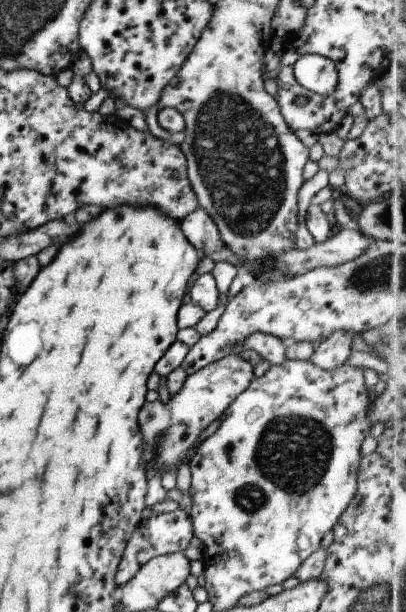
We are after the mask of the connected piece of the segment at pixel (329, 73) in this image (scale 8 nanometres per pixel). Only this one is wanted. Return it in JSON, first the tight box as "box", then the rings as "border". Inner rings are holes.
{"box":[293,53,339,97],"border":[[[318,53],[302,55],[294,63],[293,74],[301,86],[326,97],[334,94],[339,85],[337,65]]]}

